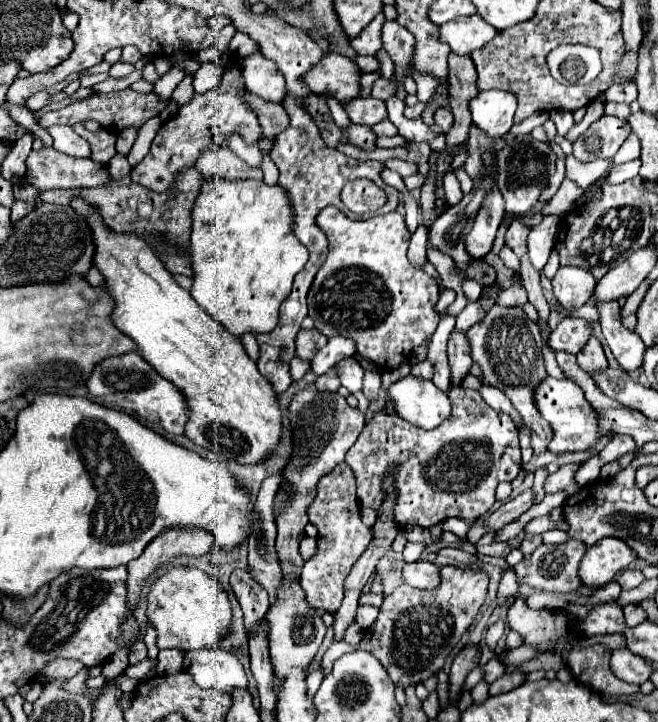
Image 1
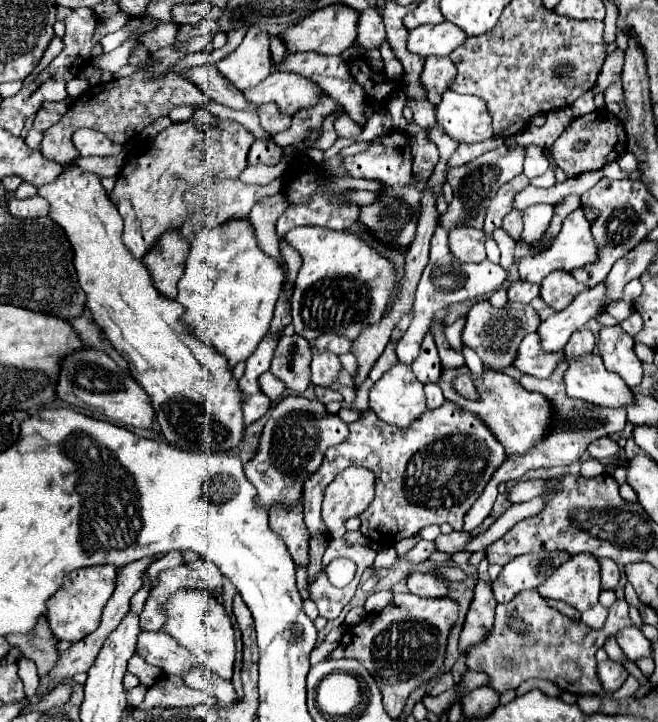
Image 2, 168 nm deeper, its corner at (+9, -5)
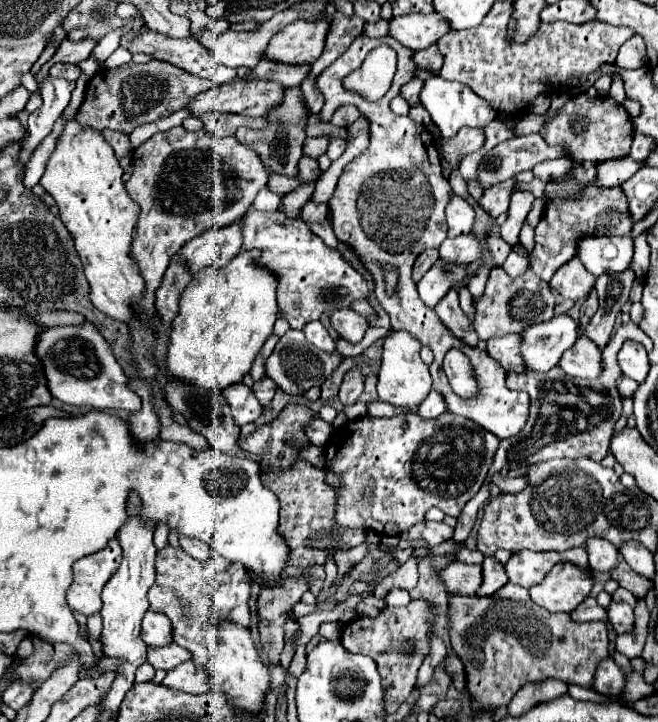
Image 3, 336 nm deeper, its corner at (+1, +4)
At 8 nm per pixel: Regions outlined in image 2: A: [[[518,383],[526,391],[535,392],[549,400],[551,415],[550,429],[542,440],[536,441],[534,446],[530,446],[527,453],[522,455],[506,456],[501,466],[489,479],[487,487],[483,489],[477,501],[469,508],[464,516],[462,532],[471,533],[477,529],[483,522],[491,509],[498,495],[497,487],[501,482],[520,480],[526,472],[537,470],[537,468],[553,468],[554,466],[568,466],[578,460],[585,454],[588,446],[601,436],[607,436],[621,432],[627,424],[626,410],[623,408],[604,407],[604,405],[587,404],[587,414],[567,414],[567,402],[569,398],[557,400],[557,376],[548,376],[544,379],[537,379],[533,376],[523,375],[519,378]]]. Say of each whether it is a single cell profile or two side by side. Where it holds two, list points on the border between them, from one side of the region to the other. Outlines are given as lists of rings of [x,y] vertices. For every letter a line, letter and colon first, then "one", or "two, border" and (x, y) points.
A: one

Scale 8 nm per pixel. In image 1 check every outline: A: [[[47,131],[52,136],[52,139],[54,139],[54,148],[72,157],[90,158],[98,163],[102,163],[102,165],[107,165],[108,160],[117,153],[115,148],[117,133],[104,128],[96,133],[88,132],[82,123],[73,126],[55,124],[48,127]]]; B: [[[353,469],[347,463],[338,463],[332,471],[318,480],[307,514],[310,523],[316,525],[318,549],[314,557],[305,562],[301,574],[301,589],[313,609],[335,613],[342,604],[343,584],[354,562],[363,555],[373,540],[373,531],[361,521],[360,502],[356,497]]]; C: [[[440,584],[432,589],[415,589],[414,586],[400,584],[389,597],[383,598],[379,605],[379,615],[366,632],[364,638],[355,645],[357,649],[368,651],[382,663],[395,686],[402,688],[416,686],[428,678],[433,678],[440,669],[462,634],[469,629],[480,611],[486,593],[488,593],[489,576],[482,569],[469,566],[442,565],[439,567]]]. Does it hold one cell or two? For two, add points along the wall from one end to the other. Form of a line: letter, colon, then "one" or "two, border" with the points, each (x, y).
A: two, border (72, 126), (71, 128), (87, 142), (90, 149), (90, 157)
B: one
C: one

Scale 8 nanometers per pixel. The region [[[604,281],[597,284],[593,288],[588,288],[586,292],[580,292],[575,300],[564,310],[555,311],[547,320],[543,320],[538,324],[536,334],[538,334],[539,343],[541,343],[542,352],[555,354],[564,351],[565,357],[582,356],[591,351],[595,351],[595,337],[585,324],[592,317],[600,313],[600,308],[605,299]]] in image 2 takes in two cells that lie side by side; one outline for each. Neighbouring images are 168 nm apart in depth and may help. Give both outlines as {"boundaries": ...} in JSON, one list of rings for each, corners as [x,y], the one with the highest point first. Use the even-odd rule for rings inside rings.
{"boundaries":[[[[601,281],[595,287],[588,288],[586,292],[580,292],[567,308],[555,311],[547,320],[541,321],[536,334],[542,352],[555,354],[564,351],[573,332],[585,327],[589,319],[600,313],[605,291],[604,281]]],[[[587,327],[577,329],[571,335],[569,342],[566,344],[564,353],[565,357],[582,356],[591,351],[595,351],[595,337],[593,332]]]]}

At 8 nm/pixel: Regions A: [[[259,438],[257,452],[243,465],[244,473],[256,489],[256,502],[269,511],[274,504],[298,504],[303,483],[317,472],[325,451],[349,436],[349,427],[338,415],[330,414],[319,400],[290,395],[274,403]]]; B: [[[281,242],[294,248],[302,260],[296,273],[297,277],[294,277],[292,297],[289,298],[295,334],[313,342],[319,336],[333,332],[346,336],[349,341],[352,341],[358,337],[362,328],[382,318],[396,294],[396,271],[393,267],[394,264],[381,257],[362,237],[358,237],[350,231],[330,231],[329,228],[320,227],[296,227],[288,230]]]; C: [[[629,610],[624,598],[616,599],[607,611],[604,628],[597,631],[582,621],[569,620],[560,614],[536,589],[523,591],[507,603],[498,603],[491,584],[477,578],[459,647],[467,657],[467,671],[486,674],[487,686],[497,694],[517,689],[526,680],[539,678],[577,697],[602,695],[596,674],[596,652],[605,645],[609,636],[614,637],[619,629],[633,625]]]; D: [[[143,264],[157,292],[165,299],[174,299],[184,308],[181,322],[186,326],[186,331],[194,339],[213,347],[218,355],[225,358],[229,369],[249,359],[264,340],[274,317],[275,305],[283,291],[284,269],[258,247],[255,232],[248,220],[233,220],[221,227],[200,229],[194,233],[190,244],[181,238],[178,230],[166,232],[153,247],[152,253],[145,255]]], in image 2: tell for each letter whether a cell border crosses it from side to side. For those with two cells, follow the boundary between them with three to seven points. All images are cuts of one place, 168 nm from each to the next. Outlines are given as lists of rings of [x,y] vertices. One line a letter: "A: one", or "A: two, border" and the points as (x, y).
A: one
B: one
C: two, border (498, 603), (494, 609), (492, 626), (481, 641), (469, 646), (463, 653)
D: two, border (189, 244), (184, 270), (176, 284), (177, 292), (175, 298)

